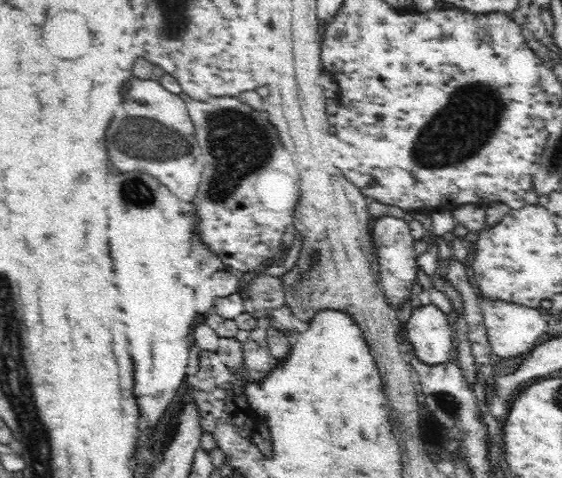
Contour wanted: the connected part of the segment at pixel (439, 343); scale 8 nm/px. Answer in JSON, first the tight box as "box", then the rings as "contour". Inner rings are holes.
{"box":[405,303,454,366],"contour":[[[432,303],[422,305],[412,311],[405,328],[405,336],[420,362],[430,366],[448,362],[454,346],[446,313]]]}

